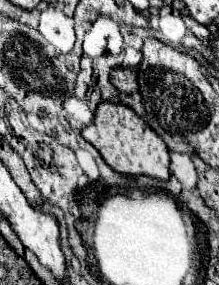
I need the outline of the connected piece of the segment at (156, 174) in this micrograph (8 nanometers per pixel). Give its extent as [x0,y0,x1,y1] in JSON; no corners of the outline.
[81,102,169,180]

